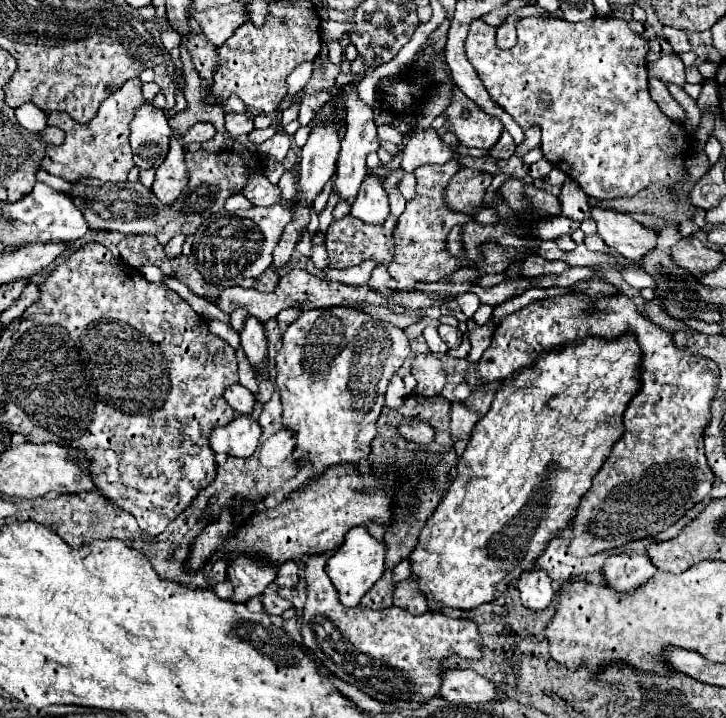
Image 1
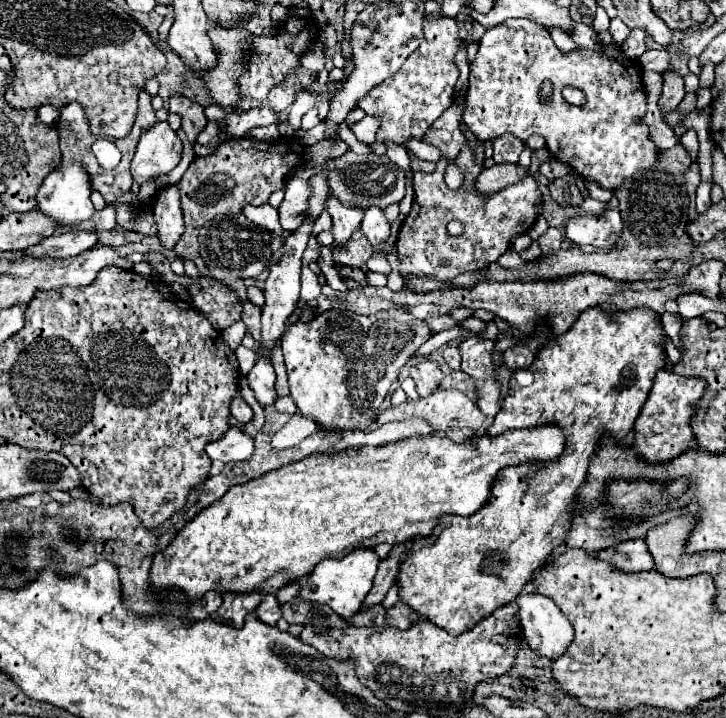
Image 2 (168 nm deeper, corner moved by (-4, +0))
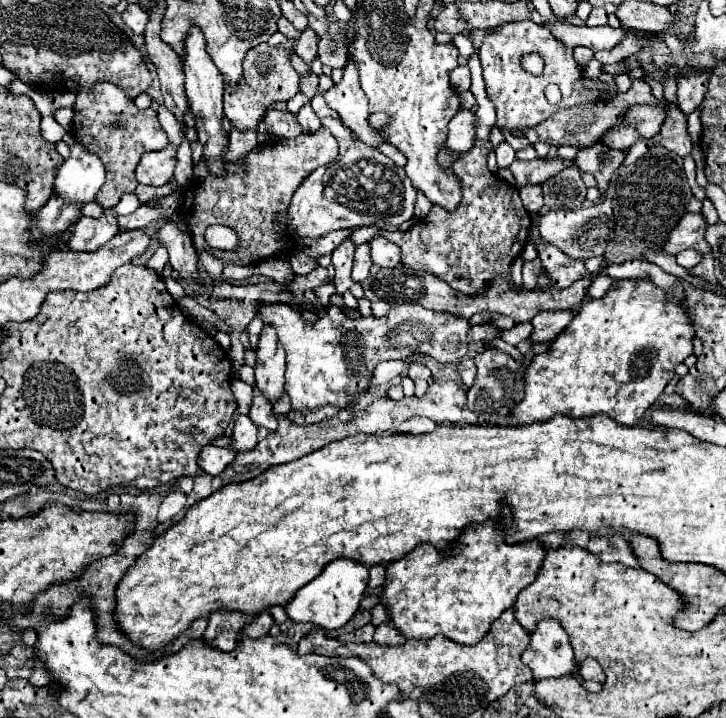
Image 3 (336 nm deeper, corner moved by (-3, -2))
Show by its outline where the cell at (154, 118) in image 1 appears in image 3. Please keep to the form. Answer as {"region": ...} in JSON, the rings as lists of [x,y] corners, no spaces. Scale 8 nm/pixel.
{"region":[[[169,142],[163,150],[145,152],[137,164],[135,176],[139,184],[163,186],[173,178],[175,164],[177,164],[177,146]]]}

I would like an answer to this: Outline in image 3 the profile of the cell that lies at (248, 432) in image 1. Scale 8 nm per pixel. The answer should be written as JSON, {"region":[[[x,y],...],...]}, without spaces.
{"region":[[[209,444],[209,446],[201,448],[199,466],[207,474],[219,474],[219,472],[223,472],[223,468],[227,468],[227,464],[231,464],[231,460],[235,460],[235,456],[237,454],[231,448],[221,448],[221,446]]]}

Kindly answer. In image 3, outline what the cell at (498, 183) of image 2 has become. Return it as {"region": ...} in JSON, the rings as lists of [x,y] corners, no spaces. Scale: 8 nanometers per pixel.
{"region":[[[515,160],[509,170],[515,178],[515,186],[527,186],[527,184],[543,184],[547,178],[555,176],[559,170],[571,166],[573,162],[561,162],[561,160]]]}

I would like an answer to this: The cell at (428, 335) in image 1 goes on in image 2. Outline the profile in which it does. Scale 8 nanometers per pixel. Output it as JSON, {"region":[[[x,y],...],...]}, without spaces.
{"region":[[[454,346],[444,348],[444,360],[446,360],[446,364],[448,364],[452,370],[460,370],[460,362],[462,362],[462,358],[460,358],[458,348],[454,348]]]}

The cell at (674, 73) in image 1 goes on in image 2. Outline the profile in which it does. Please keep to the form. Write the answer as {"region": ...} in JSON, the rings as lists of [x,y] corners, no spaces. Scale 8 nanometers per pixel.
{"region":[[[664,72],[662,76],[666,76],[666,82],[664,82],[664,88],[662,88],[662,96],[658,100],[658,106],[660,106],[662,114],[668,114],[668,112],[678,108],[678,104],[682,102],[686,92],[684,92],[684,80],[682,80],[680,74]]]}

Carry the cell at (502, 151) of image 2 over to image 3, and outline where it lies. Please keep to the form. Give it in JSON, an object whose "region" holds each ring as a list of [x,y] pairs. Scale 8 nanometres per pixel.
{"region":[[[501,142],[499,146],[495,146],[495,154],[497,154],[499,168],[509,168],[509,164],[515,160],[515,150],[507,142]]]}

